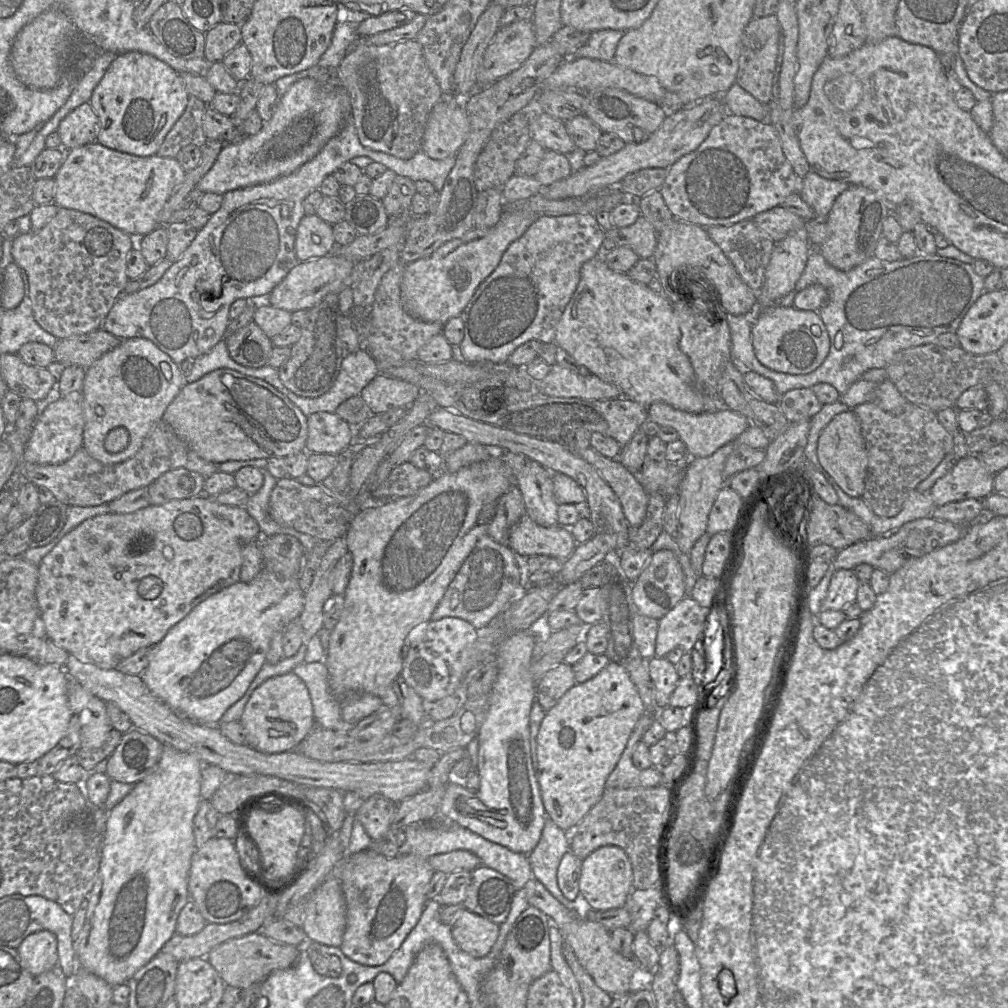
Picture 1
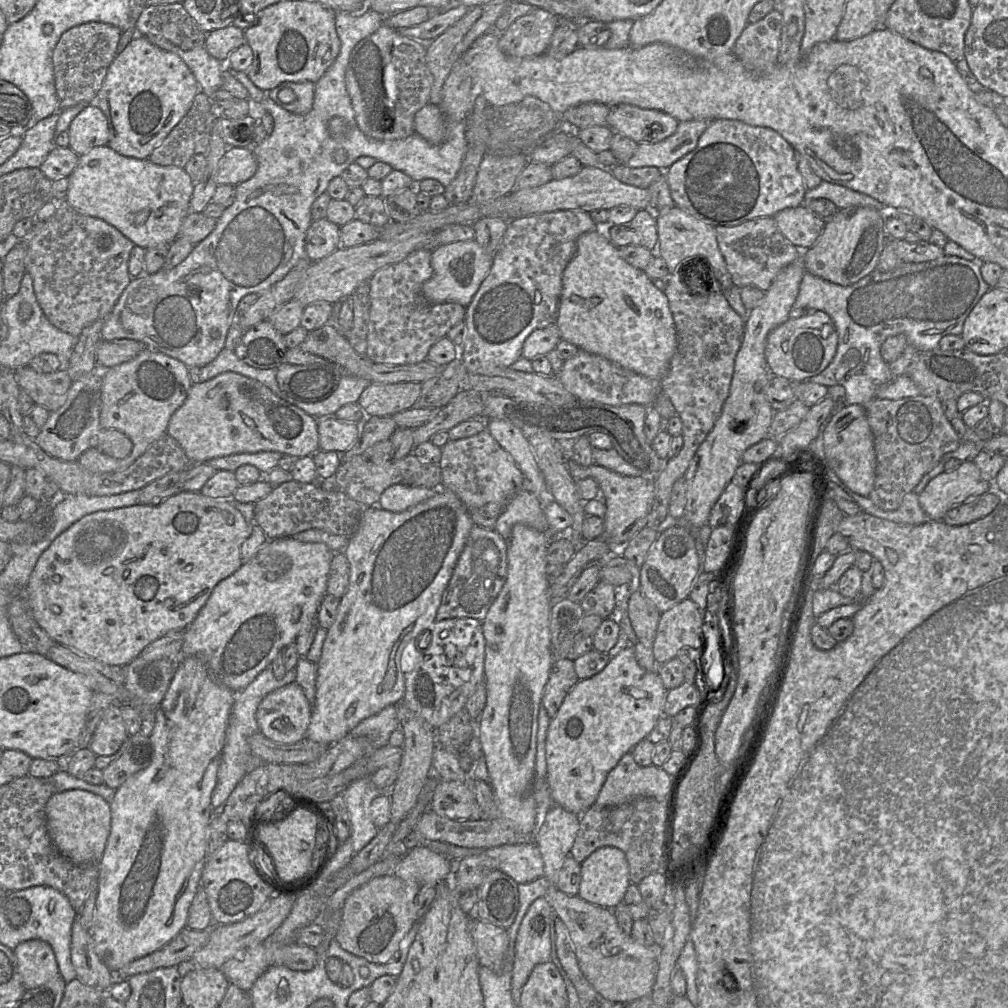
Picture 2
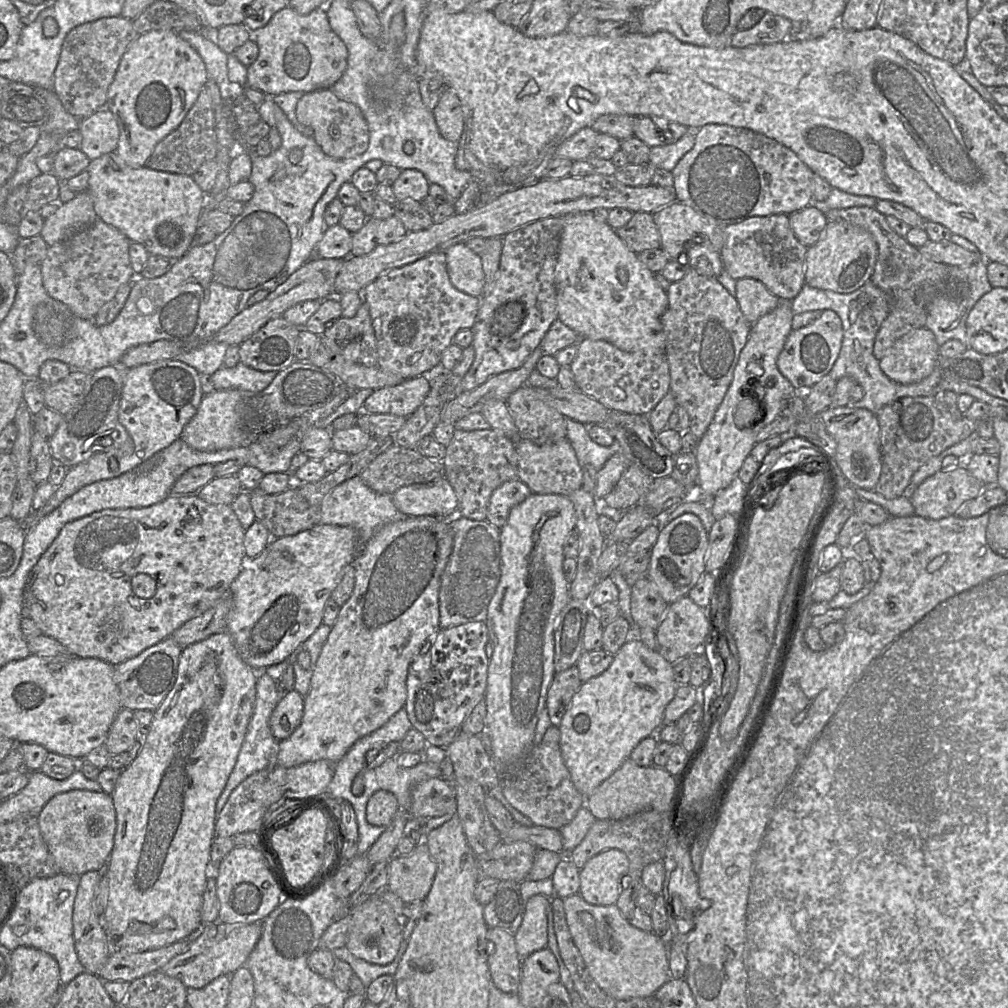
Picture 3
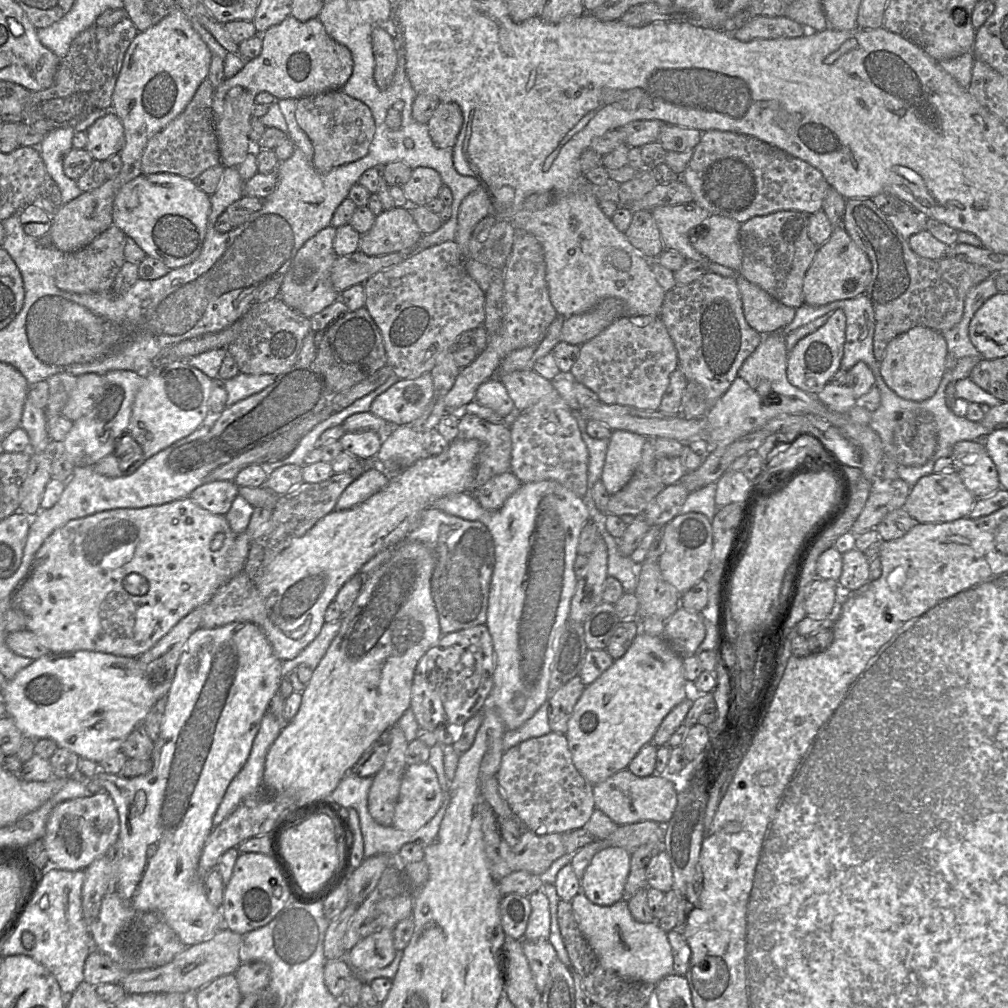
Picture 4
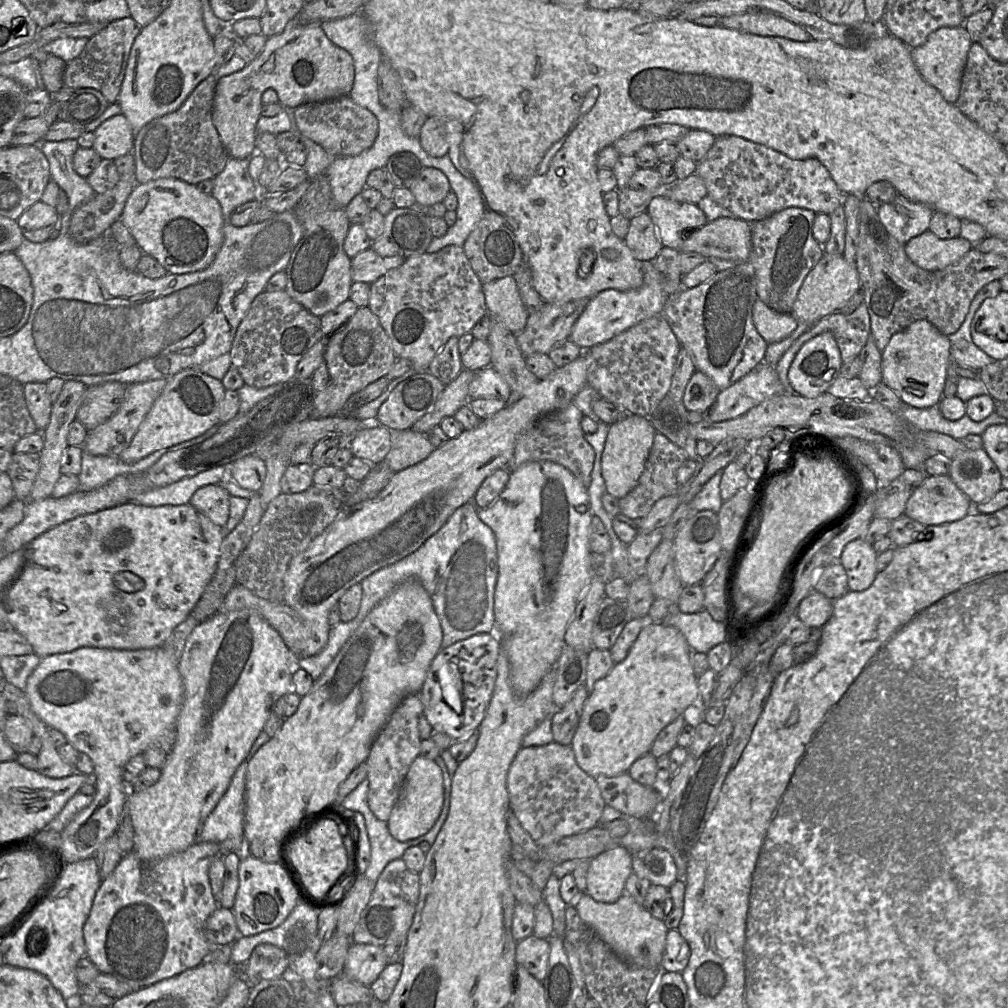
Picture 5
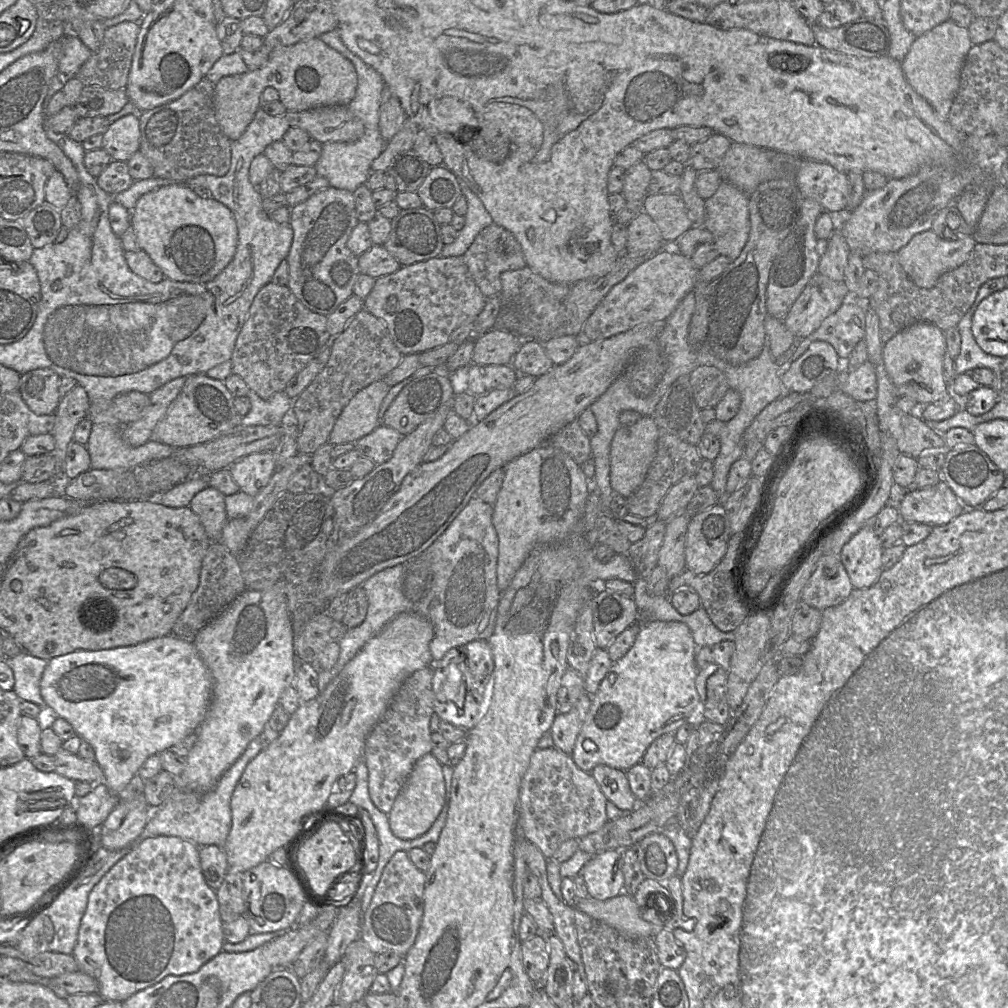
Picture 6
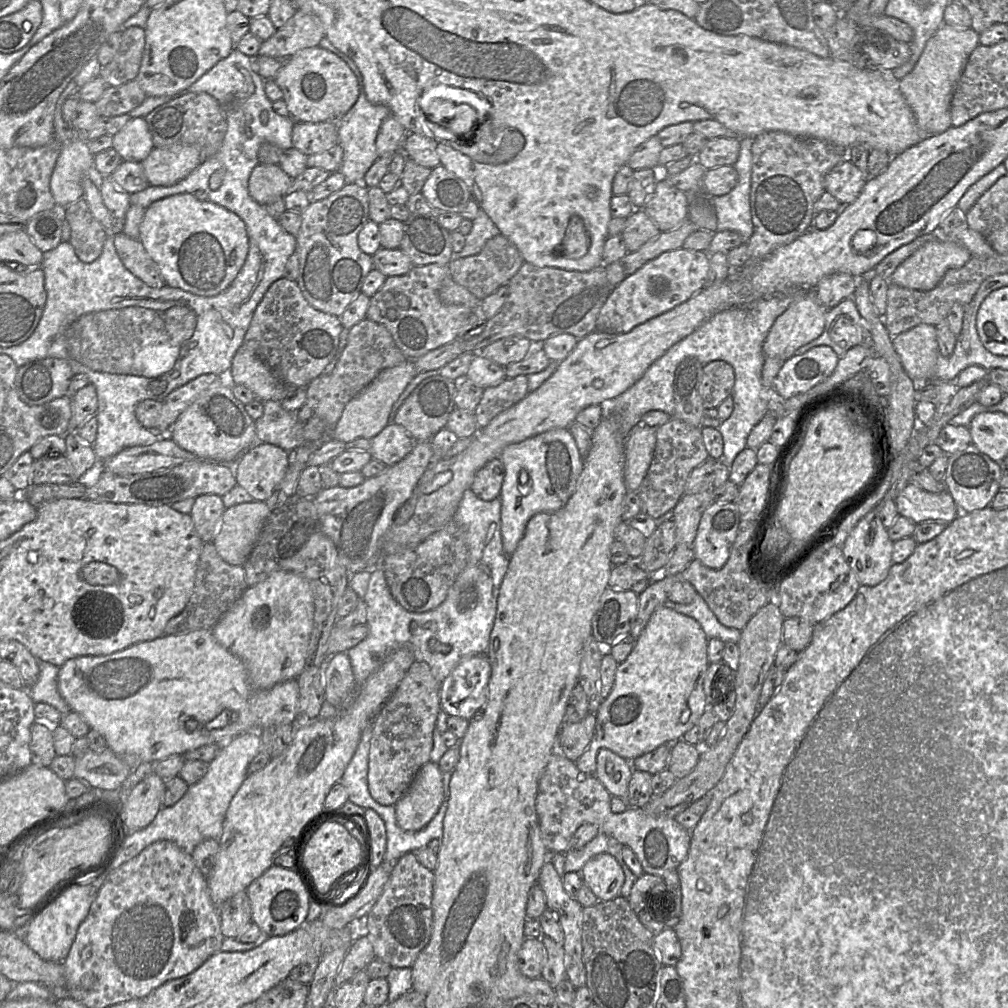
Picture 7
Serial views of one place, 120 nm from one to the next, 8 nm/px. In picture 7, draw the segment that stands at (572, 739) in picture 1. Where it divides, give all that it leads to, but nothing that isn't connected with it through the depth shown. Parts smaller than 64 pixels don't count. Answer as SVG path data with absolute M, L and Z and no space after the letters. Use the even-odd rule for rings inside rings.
M661 605L654 611L644 630L640 634L639 638L635 641L634 647L629 656L626 658L624 662L618 664L615 674L614 686L609 696L601 702L596 712L596 726L594 736L589 746L584 751L584 753L576 761L576 765L581 772L585 773L586 775L596 776L597 755L599 750L602 748L610 749L614 753L631 762L635 758L653 751L660 745L667 744L669 746L673 746L679 740L682 740L683 735L688 730L690 730L693 726L698 724L698 720L702 716L704 711L708 708L708 703L703 688L704 677L710 665L707 658L708 640L709 639L706 636L701 625L695 619L678 613L677 611L666 605Z

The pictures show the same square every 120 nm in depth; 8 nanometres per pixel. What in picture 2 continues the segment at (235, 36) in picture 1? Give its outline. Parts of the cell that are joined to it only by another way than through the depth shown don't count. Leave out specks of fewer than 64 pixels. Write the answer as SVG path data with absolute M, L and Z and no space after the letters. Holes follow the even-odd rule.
M228 25L208 32L204 47L211 56L225 62L230 53L245 42L244 30Z

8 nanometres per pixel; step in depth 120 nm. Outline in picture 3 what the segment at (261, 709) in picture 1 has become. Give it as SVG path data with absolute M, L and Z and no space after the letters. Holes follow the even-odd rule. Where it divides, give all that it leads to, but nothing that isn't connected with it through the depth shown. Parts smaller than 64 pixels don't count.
M295 689L284 693L274 708L269 725L277 741L287 739L300 725L304 711L304 697Z

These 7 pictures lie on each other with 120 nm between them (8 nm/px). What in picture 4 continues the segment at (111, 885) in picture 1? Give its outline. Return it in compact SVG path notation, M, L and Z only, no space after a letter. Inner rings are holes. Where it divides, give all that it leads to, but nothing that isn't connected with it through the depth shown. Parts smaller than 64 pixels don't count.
M232 622L210 629L199 627L183 648L173 682L163 701L163 718L151 755L151 771L125 778L98 769L91 777L111 796L119 816L120 865L116 891L135 910L158 914L185 946L209 940L221 928L227 928L221 908L207 899L198 863L207 837L214 828L214 814L229 784L245 764L262 718L279 688L282 662L275 656L261 627L255 623Z

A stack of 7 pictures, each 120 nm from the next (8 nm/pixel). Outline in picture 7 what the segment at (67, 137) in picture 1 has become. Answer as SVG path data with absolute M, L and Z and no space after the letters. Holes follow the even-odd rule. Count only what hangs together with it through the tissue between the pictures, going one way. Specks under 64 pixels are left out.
M132 117L112 137L112 148L122 160L142 162L154 148L152 135L144 117Z

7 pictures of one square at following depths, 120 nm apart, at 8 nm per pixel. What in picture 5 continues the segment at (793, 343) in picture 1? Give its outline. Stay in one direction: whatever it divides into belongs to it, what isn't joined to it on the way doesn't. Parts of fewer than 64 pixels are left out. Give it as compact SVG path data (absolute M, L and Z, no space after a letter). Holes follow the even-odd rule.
M831 332L807 341L796 354L788 371L793 390L807 398L826 393L840 376L842 358Z

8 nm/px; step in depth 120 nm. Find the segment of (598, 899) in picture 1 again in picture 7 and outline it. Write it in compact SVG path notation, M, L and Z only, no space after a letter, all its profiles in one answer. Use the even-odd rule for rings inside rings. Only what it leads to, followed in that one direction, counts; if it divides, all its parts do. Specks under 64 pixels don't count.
M609 853L595 855L578 873L596 895L598 901L608 901L619 896L625 882L622 866Z

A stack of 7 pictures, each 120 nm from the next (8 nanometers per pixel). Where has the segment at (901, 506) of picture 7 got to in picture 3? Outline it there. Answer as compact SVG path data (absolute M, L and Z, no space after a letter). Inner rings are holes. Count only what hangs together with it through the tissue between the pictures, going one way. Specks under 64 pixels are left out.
M963 463L951 469L941 469L924 480L911 496L911 502L915 515L938 520L955 515L984 488Z

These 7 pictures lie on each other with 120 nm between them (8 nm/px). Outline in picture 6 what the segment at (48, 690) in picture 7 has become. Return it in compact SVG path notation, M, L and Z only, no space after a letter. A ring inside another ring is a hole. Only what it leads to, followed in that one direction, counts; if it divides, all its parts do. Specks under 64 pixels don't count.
M22 651L12 658L4 658L14 673L13 691L23 700L49 707L41 695L40 682L48 661Z

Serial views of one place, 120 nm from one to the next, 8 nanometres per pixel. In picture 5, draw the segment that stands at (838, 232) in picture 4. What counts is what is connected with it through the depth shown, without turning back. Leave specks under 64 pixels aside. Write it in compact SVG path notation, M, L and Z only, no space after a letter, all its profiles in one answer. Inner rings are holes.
M823 254L822 258L806 276L792 307L792 315L798 322L815 324L836 312L860 290L856 264L848 263L843 255Z

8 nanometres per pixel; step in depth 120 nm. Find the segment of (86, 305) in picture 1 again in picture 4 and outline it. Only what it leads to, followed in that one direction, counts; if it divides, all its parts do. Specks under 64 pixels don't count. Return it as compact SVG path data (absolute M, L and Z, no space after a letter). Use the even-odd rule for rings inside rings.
M111 225L82 249L66 253L65 261L56 273L55 283L63 291L89 294L104 293L112 289L115 277L125 263L126 235L117 226Z

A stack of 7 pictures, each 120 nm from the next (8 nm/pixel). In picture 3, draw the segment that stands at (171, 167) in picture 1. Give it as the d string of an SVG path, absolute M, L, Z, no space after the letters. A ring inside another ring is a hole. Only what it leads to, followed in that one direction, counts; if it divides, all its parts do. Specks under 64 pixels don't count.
M116 152L91 160L86 171L89 173L87 191L92 197L98 219L119 230L131 242L140 243L150 255L160 255L175 261L188 252L207 201L207 195L191 176L153 170L146 165L132 168Z

